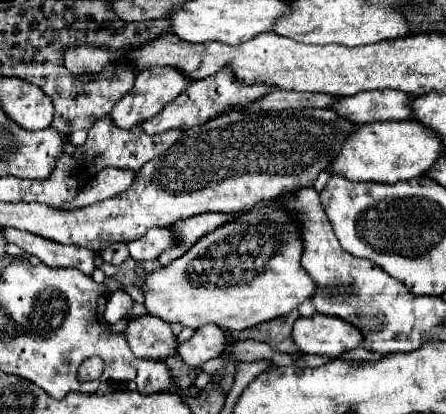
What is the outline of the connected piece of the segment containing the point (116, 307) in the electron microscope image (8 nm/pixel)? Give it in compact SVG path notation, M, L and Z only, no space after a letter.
M113 292L111 296L109 296L109 302L107 302L107 308L105 308L105 320L109 322L109 324L115 324L115 322L119 322L121 318L125 318L127 316L127 310L131 308L131 304L133 304L133 300L125 294L125 292Z

